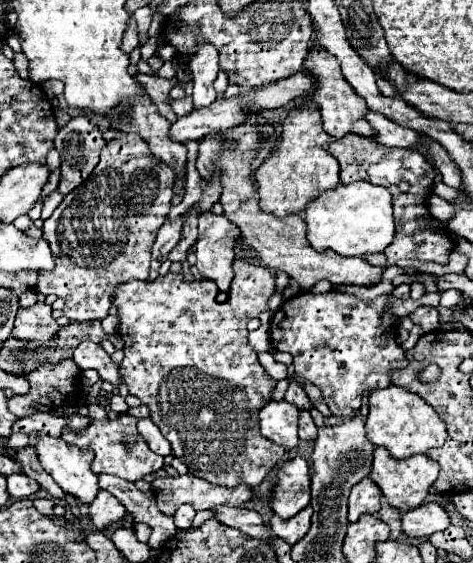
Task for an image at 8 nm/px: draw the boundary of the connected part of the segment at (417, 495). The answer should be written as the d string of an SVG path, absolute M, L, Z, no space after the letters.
M375 447L373 455L375 455L375 461L373 461L373 471L369 477L379 485L379 489L383 491L383 495L393 507L413 509L425 501L429 487L433 485L439 473L439 465L431 457L419 453L419 455L411 455L411 459L395 459L389 455L385 447Z

